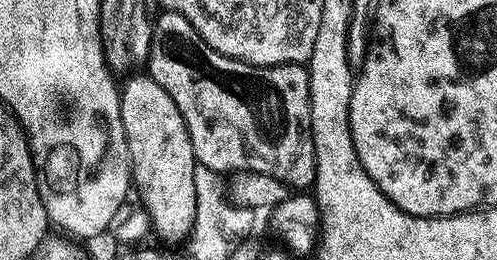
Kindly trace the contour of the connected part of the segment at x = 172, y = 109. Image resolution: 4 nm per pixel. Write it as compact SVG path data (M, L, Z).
M138 71L133 75L127 76L121 82L120 119L124 123L124 135L126 136L128 151L130 152L130 176L132 178L132 185L136 190L136 197L138 193L139 199L142 200L141 208L149 215L153 226L156 229L159 228L162 232L182 234L189 232L196 213L196 183L194 182L194 166L196 162L194 160L194 152L192 151L192 139L188 135L188 127L184 123L184 115L180 115L180 107L176 107L176 103L172 103L172 95L168 95L168 91L164 91L164 87L160 87L160 83L156 83L156 79L152 79L145 72Z

